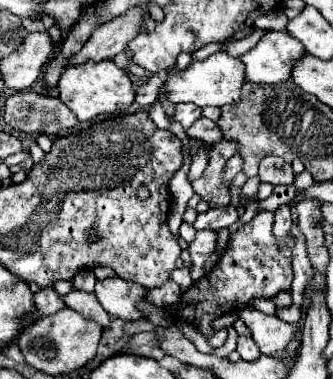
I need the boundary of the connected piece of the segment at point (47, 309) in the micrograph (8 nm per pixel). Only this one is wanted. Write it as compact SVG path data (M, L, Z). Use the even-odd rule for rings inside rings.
M52 287L50 289L40 289L34 295L34 303L36 303L38 315L52 315L52 313L58 313L60 309L66 307L66 303L62 301L62 297Z

